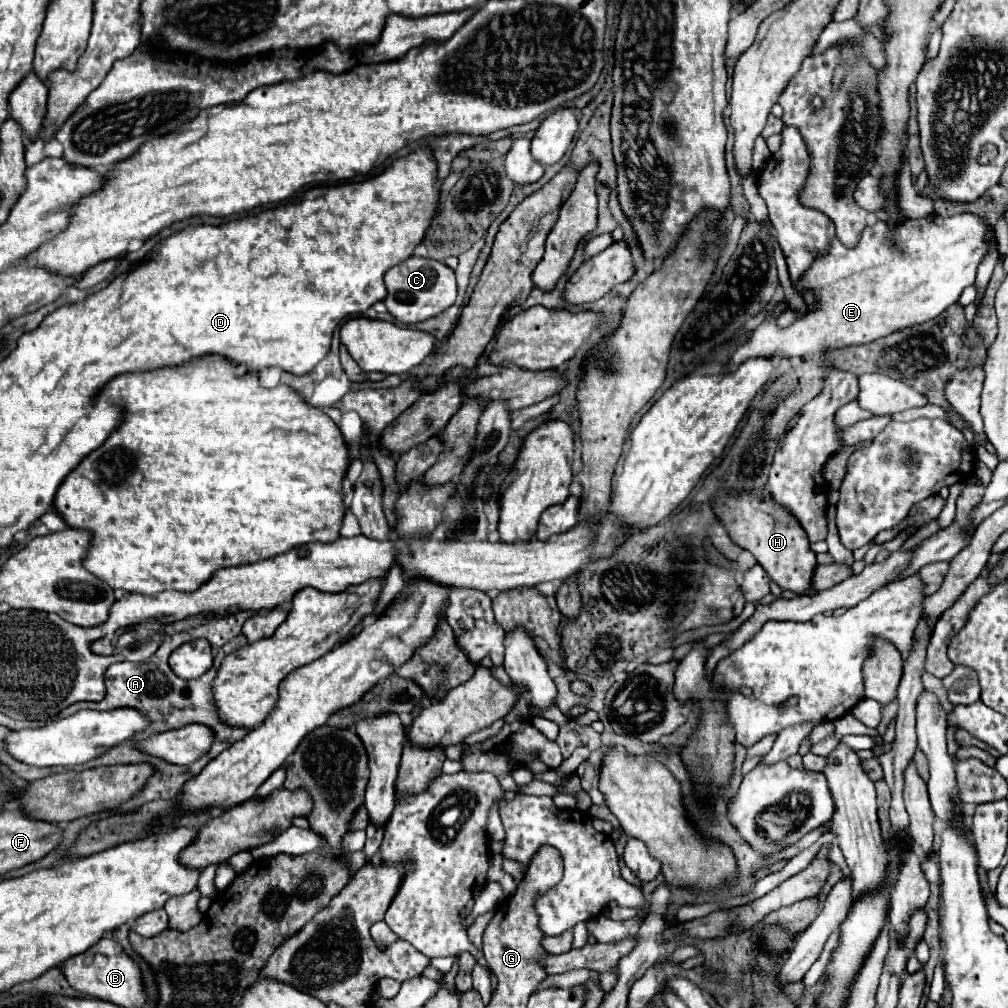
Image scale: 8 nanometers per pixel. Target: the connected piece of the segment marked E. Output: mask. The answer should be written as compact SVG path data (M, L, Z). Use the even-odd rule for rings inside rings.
M964 213L946 219L940 215L906 219L894 231L878 221L866 227L854 249L842 247L834 239L830 249L802 277L802 283L796 283L798 289L810 287L816 293L818 309L808 311L806 317L786 329L776 327L774 319L766 319L754 329L750 341L738 347L730 367L758 355L796 359L826 349L870 343L892 331L938 317L974 283L978 265L994 251L996 237L988 237L990 231L992 225L984 217Z

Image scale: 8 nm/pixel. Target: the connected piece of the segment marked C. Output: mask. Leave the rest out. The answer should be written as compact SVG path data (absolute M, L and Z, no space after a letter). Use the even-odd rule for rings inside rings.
M408 257L406 261L394 265L386 277L384 283L388 287L388 295L384 299L388 311L400 321L400 323L420 323L430 317L436 317L438 313L446 311L448 307L454 305L456 295L458 295L458 285L456 285L456 275L454 271L434 259L418 259L418 257Z

